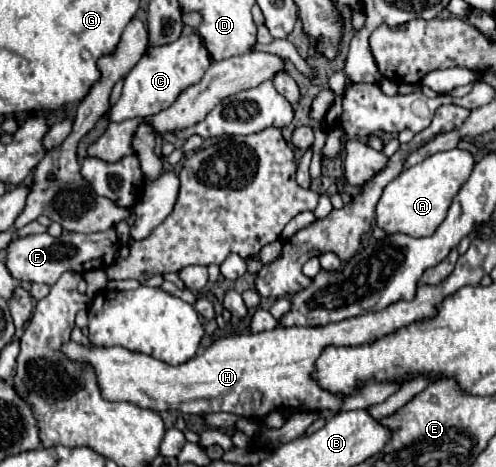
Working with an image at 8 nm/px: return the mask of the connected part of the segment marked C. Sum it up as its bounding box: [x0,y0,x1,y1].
[109,35,211,123]

